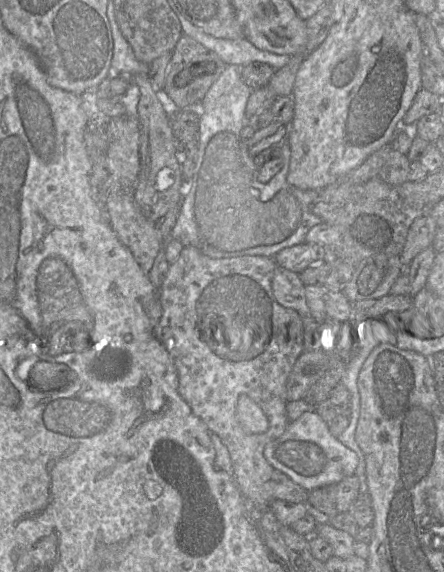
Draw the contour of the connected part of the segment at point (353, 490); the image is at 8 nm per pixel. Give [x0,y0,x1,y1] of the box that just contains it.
[306,475,358,517]

